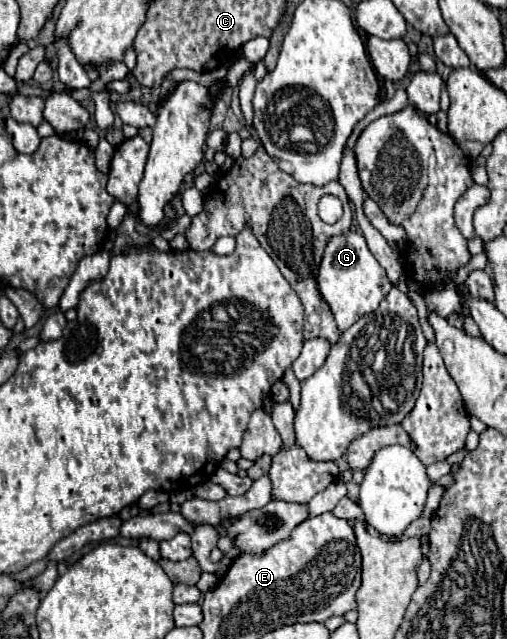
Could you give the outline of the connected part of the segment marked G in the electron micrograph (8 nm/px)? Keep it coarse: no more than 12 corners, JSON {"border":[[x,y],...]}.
{"border":[[361,233],[329,239],[317,289],[337,329],[391,287]]}

